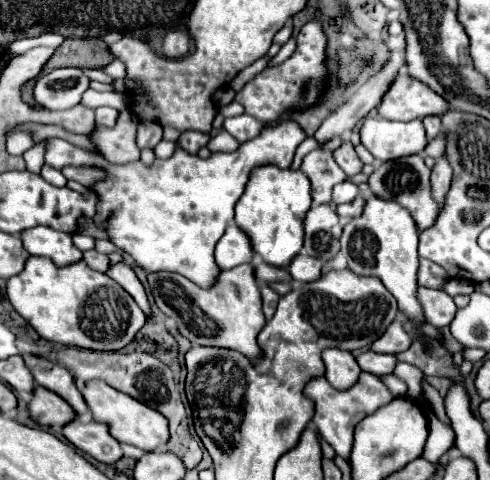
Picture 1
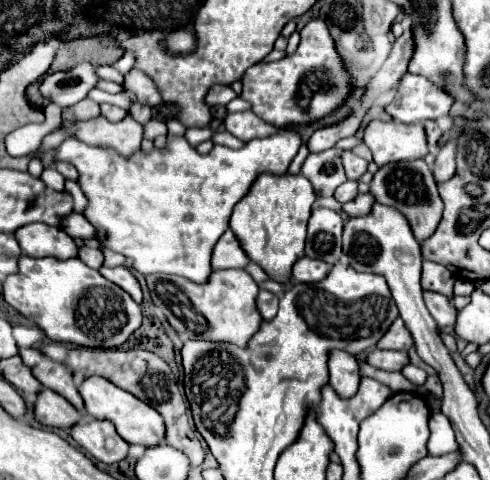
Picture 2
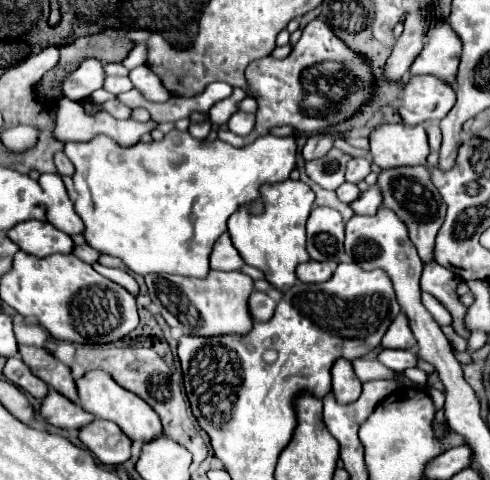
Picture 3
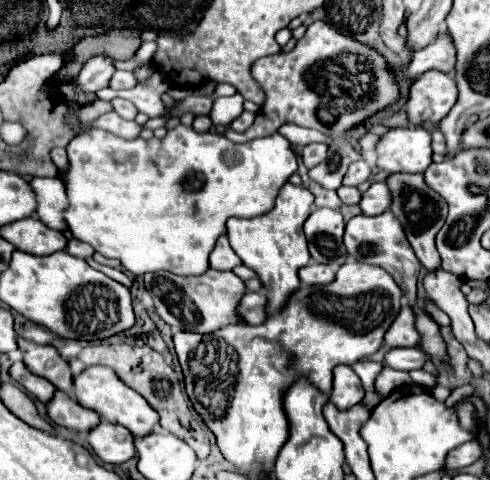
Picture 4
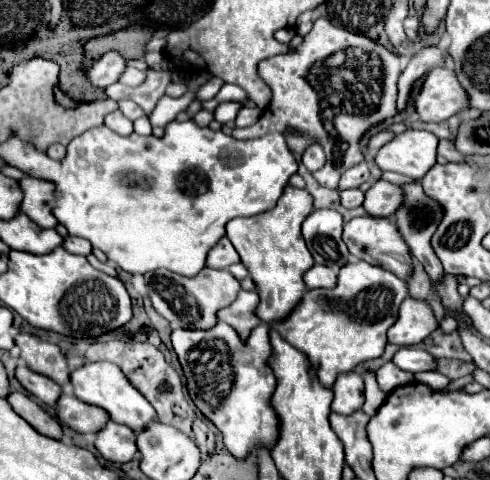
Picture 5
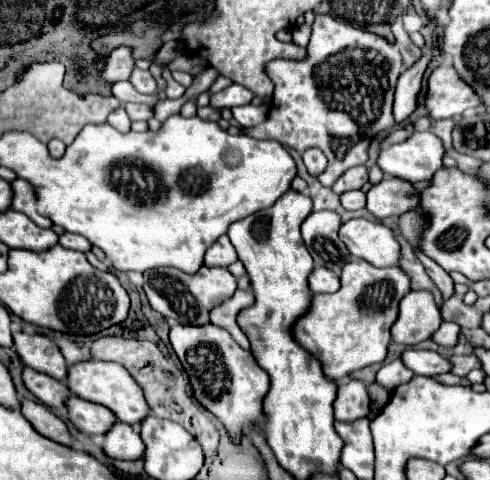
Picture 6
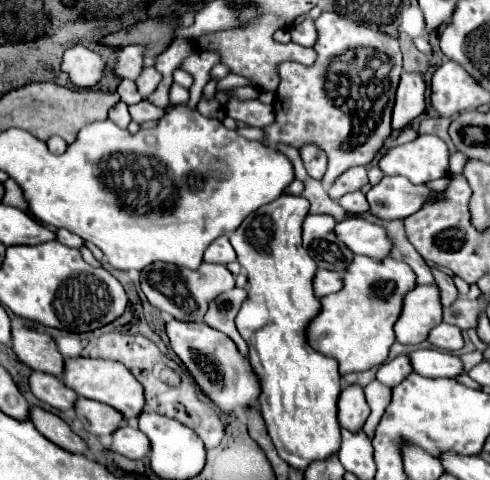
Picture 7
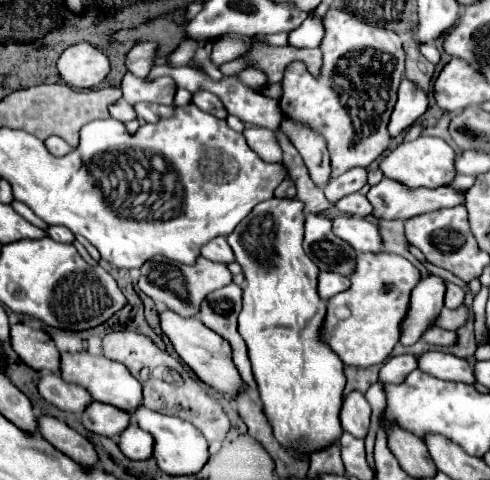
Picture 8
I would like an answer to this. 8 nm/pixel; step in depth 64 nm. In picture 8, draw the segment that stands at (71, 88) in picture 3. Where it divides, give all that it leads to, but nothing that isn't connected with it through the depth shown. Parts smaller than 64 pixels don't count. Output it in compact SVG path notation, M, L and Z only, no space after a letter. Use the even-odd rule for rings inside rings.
M138 42L126 56L126 68L128 72L144 78L154 66L154 58L158 52L156 42Z

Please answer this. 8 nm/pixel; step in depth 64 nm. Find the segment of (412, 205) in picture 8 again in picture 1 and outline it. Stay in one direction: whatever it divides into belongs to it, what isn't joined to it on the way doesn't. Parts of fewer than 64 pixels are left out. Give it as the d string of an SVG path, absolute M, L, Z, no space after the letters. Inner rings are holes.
M360 194L360 196L356 196L356 200L352 200L350 204L340 204L338 206L338 214L342 216L342 218L354 218L354 216L360 216L360 212L364 210L364 196Z

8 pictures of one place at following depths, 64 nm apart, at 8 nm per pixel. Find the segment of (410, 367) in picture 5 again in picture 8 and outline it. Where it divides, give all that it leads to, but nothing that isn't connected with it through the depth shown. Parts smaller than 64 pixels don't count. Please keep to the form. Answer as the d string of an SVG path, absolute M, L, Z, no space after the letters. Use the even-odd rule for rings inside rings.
M426 352L418 358L418 368L424 372L430 372L436 378L442 380L452 380L452 382L464 382L464 384L474 384L474 366L448 352Z

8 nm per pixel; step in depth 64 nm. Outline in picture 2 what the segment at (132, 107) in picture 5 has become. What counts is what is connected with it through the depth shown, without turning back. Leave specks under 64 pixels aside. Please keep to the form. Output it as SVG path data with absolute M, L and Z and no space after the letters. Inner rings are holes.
M102 104L100 108L102 108L102 116L106 116L112 122L118 122L118 120L122 120L128 114L126 110L122 110L118 106L112 106L112 104Z

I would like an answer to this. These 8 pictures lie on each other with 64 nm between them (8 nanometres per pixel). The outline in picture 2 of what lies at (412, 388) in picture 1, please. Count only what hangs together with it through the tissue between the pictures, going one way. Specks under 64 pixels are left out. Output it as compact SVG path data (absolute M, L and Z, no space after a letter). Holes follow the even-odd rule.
M408 364L408 366L404 366L402 374L404 374L404 376L406 376L410 382L414 382L416 386L422 386L422 384L426 382L426 372L424 372L422 368L418 368L418 366Z

